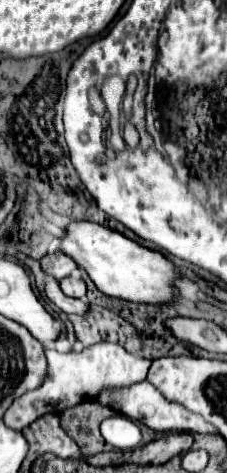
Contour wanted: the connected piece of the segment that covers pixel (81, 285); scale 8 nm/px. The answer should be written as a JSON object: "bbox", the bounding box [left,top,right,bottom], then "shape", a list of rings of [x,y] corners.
{"bbox":[60,277,86,299],"shape":[[[64,277],[64,279],[60,281],[60,287],[62,287],[62,291],[64,291],[66,295],[70,295],[70,297],[82,299],[82,297],[86,295],[86,283],[84,283],[80,277]]]}

